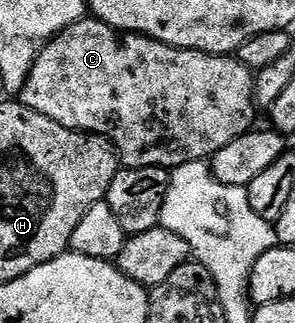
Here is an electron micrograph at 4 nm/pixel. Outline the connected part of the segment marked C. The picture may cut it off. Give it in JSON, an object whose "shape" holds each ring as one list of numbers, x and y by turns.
{"shape":[[87,17,64,28,38,54,32,69,28,73,26,84,21,89,20,102,27,106,28,109,35,110,36,113,43,114,44,117,51,118,52,121,67,127,69,131,85,132,88,135,102,135,113,146,123,168,164,167,173,169,185,163,209,160,217,151,224,149,224,145,229,145,231,141,236,141,255,126,254,77,255,72,242,64,236,57,209,55,199,51,185,51,179,47,169,47,160,41,148,38,147,35,123,33,117,31,115,27,109,27,106,23,101,23,99,19]]}

